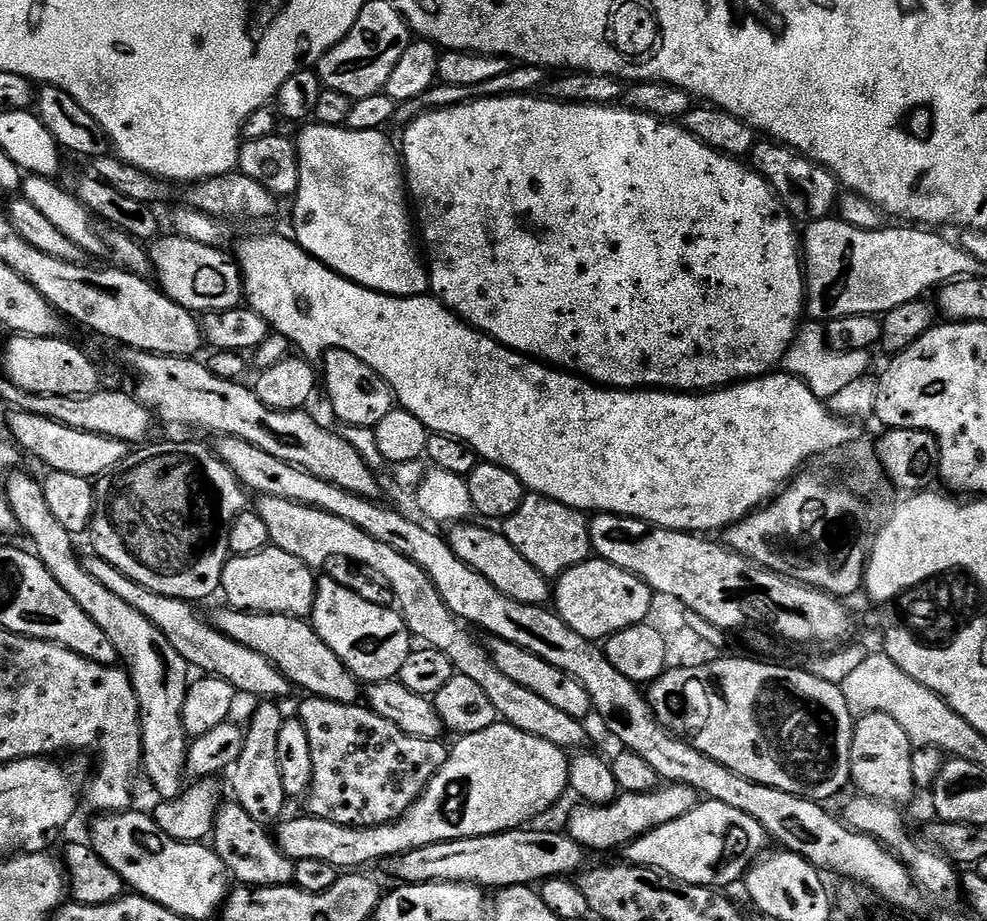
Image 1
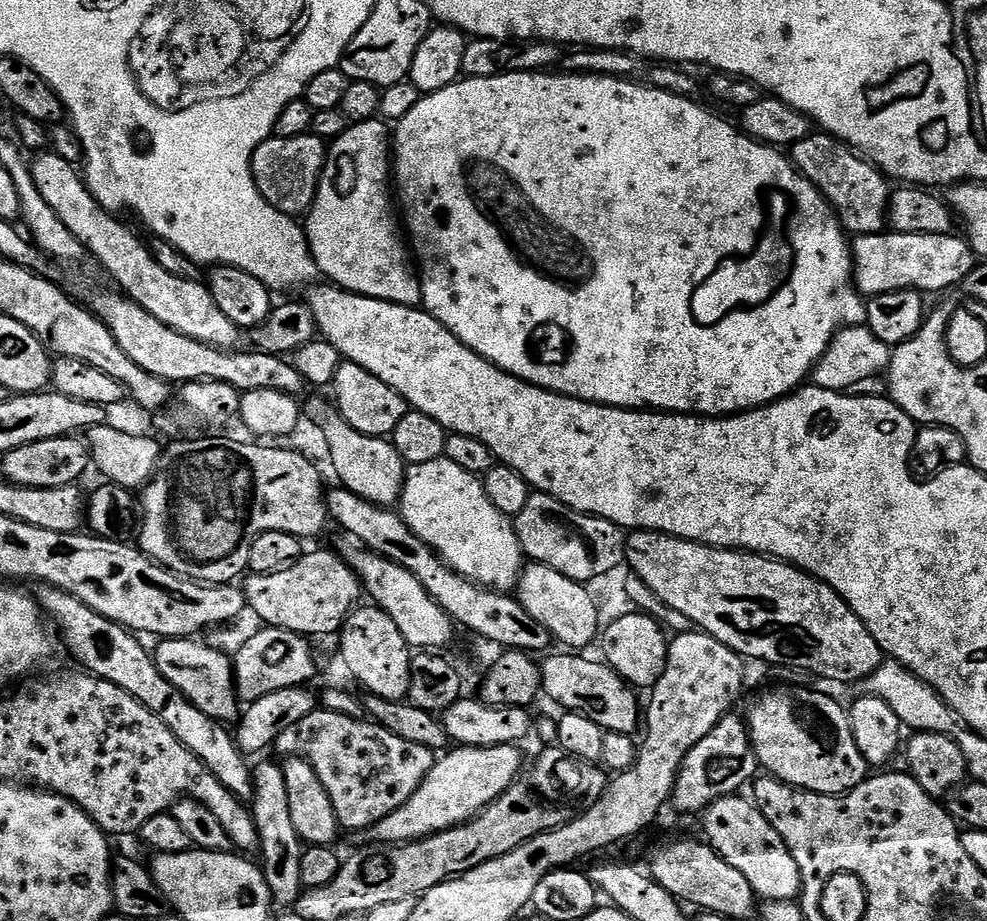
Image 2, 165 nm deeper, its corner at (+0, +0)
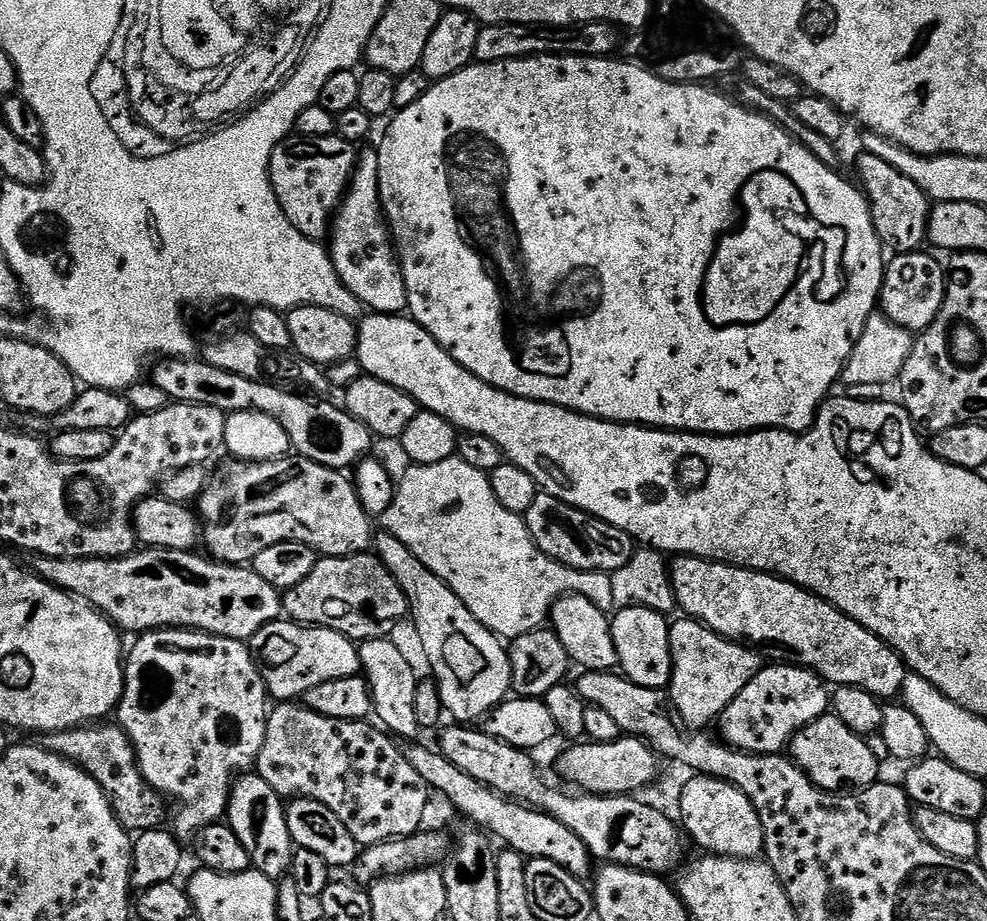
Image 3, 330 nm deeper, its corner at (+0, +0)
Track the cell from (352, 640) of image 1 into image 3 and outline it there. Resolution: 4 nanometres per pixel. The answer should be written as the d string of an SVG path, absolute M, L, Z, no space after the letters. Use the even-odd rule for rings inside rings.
M392 638L363 641L359 645L360 666L372 691L375 719L380 719L379 723L393 737L412 742L419 737L416 735L421 735L422 732L418 717L414 715L414 694L416 693L418 675L416 676L411 662L404 657L403 650L394 641L395 639Z

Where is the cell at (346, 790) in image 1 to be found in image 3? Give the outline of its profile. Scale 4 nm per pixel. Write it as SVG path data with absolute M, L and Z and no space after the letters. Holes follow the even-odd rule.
M300 702L277 703L268 714L266 738L262 742L260 757L255 762L255 771L262 778L266 778L266 782L270 782L270 786L274 786L274 790L281 798L313 800L314 802L322 802L322 806L330 806L330 810L334 810L334 814L338 814L338 818L342 818L342 826L346 826L346 830L350 830L350 834L356 839L357 845L367 846L369 844L381 844L387 840L403 840L421 831L423 824L420 823L423 822L424 815L428 812L430 789L426 778L422 778L422 774L418 774L418 770L414 770L414 766L410 766L410 762L406 762L400 744L387 731L381 730L379 727L376 727L377 729L371 728L370 725L371 723L359 720L322 718L322 714L314 714L314 710L305 708L303 703Z

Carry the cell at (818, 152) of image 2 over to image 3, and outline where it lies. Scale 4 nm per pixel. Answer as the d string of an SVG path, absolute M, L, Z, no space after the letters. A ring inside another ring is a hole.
M860 154L857 158L856 176L859 187L868 198L874 230L885 249L896 254L921 251L928 238L928 219L933 206L933 201L929 200L922 186L910 182L906 174L898 174L898 170L894 170L894 166L889 166L887 162L882 162L882 158L867 154Z

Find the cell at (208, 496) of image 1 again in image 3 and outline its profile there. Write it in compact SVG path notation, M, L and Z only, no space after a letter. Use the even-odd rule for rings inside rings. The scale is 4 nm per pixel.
M289 454L280 460L267 460L257 464L228 462L220 473L213 475L199 503L213 504L216 517L204 520L202 524L202 544L208 547L207 555L222 564L237 566L251 565L252 560L278 542L302 542L316 549L321 557L355 556L364 554L373 547L373 517L363 508L356 485L348 480L343 471L327 468L313 460L306 460L299 454Z

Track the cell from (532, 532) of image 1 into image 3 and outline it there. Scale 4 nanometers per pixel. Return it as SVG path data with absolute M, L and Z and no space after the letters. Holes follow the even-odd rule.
M537 491L534 506L530 506L530 510L525 512L523 517L538 550L567 568L611 574L626 566L633 556L634 542L625 532L554 498L549 492Z

